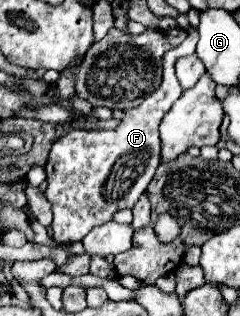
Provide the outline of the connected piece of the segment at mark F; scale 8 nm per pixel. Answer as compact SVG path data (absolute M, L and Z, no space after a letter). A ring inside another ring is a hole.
M189 30L185 42L163 56L163 82L159 90L145 98L137 108L125 110L117 128L69 130L53 144L45 166L49 182L45 196L53 204L51 232L57 244L83 240L91 228L109 222L117 210L133 208L139 196L147 190L159 166L159 122L183 92L173 66L177 58L193 54L195 46L197 30Z

